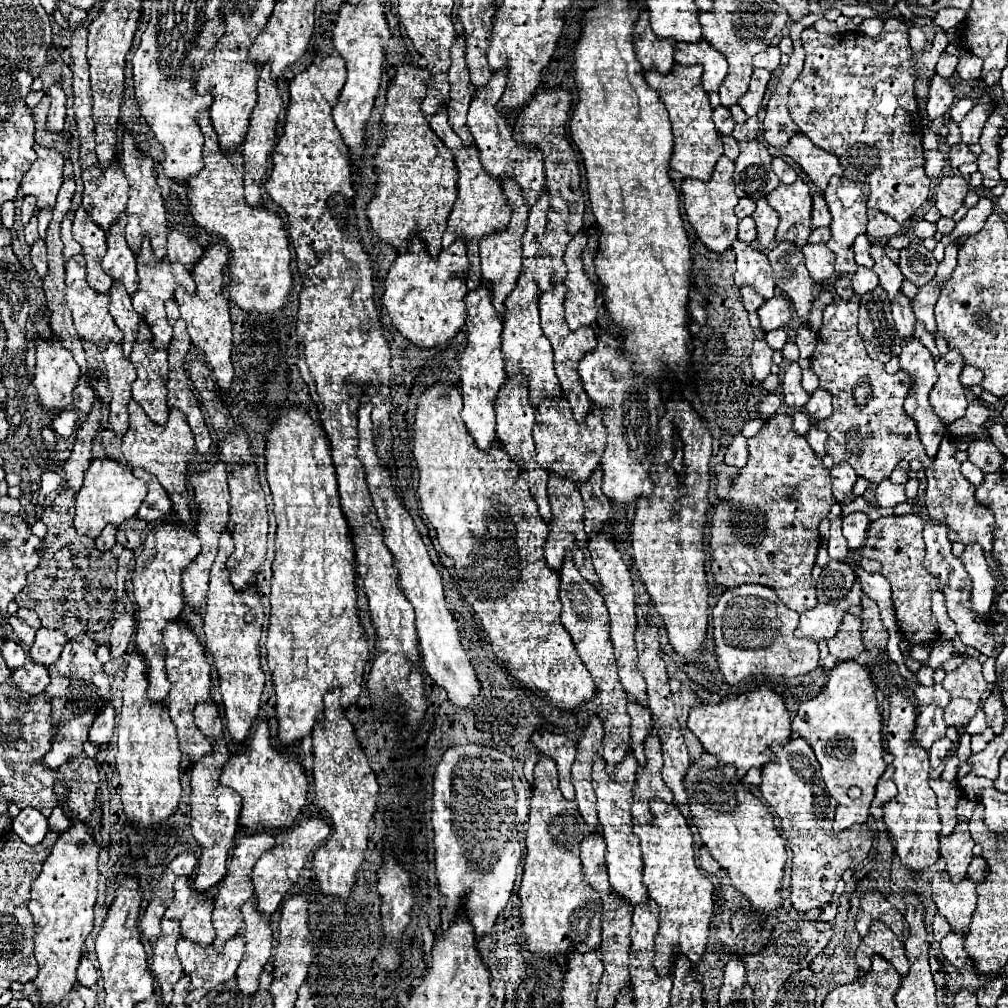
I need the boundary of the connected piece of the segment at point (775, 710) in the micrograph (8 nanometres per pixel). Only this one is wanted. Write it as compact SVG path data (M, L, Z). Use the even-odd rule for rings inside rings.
M760 687L718 705L700 705L692 709L688 717L688 729L700 739L706 753L728 765L734 765L736 775L742 779L748 769L760 769L766 763L776 761L770 745L786 743L790 739L790 713L786 711L784 701L776 691Z

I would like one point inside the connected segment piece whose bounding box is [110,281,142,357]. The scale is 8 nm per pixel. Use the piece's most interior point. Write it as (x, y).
(126, 318)

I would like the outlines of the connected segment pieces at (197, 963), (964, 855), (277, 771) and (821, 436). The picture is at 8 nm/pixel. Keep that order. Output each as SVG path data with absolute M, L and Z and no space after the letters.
M234 937L226 941L224 951L218 953L210 945L200 947L188 939L180 939L176 951L184 967L184 973L192 981L190 993L186 997L186 1005L190 1005L192 1001L202 999L208 991L234 977L244 955L244 941L242 937Z
M962 797L958 801L958 823L948 837L940 839L940 855L946 861L946 871L954 883L960 883L966 877L966 869L972 861L972 847L974 839L968 831L966 815L972 815L974 801Z
M260 723L256 727L254 739L240 755L230 757L222 771L220 783L224 787L232 787L242 797L240 823L250 831L288 829L300 813L308 791L308 779L302 765L294 757L284 755L270 745L270 733L266 723Z
M812 421L812 425L810 425L810 429L808 429L808 435L806 435L806 441L810 443L810 447L816 451L816 455L818 457L822 457L826 451L824 451L824 441L826 441L826 433L822 433L822 431L818 431L816 429L816 423Z

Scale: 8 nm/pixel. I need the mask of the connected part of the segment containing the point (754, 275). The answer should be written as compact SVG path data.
M734 241L732 251L736 255L734 281L738 281L738 287L750 285L766 301L772 299L774 279L772 279L772 267L768 257L762 251L756 251L752 245L742 241Z

